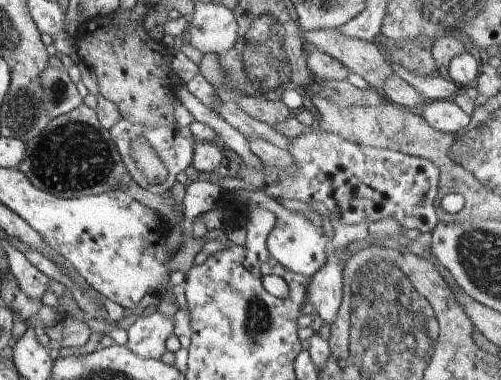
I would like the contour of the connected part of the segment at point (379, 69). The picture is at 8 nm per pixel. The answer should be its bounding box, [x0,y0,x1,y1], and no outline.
[303,29,395,93]

